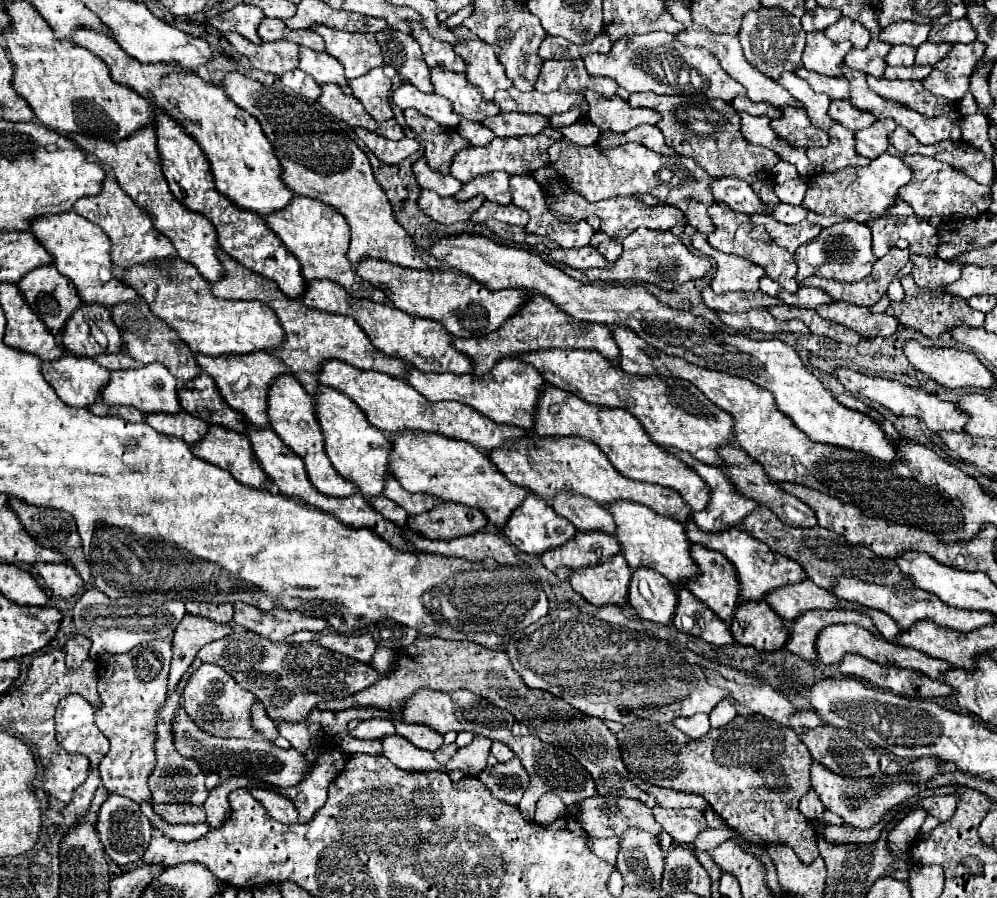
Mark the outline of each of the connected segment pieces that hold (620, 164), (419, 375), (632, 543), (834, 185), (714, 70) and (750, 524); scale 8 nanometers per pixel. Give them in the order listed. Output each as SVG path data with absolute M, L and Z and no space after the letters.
M557 139L549 149L551 165L557 169L561 179L587 201L601 201L611 197L633 197L649 193L659 199L663 205L677 207L685 213L687 221L701 233L711 233L715 229L713 221L707 215L707 209L715 203L711 193L713 177L701 169L691 157L683 155L659 155L643 145L625 143L615 149L601 149L599 145L579 147L569 139Z
M501 357L495 367L485 373L483 377L477 377L473 373L465 375L449 375L449 373L423 373L415 367L411 367L405 373L405 381L419 391L425 399L437 403L437 401L459 401L465 405L471 405L477 409L481 415L489 417L491 421L505 423L505 425L515 425L521 429L531 431L533 429L533 413L535 413L535 403L537 397L541 395L541 389L545 385L543 377L531 369L531 365L525 365L523 361L515 357Z
M613 501L611 505L605 505L605 509L615 519L615 537L621 545L621 555L631 569L655 569L657 573L665 575L673 585L681 585L683 579L697 575L697 565L693 565L693 559L689 557L691 543L687 539L683 523L669 521L667 517L657 517L657 513L645 509L645 505L633 505L631 501Z
M883 153L861 169L845 167L843 171L819 173L809 177L803 207L825 217L839 215L845 219L853 219L857 213L867 213L869 217L885 217L887 211L899 201L899 189L911 181L911 175L913 171L903 163L901 157Z
M665 31L627 37L625 41L617 41L613 45L613 53L593 53L583 61L591 75L611 77L629 93L653 91L663 95L705 95L707 99L721 97L725 103L731 103L735 97L745 95L745 87L721 69L713 53L701 47L685 47L675 39L675 35Z
M765 505L751 511L743 519L743 525L755 539L763 541L769 549L797 561L803 567L803 571L807 573L807 577L815 585L821 585L823 589L831 589L833 581L839 575L857 577L857 579L865 579L869 583L879 583L879 585L905 585L905 583L909 583L905 577L901 579L901 571L897 569L893 559L877 557L871 549L865 549L863 545L851 545L845 539L837 539L835 533L829 533L829 529L823 529L823 527L801 529L801 527L785 525L785 523L777 521L777 515L771 509L765 509Z

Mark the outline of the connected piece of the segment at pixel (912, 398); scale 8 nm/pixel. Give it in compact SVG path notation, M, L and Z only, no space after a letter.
M837 369L837 379L845 385L847 391L851 391L853 395L863 395L863 397L869 397L871 401L877 401L879 405L887 407L889 411L893 411L895 415L911 415L911 417L917 417L919 421L923 421L927 425L927 429L931 429L933 433L939 433L939 431L955 431L955 433L961 433L963 427L967 425L967 421L971 419L967 413L963 413L955 403L949 403L949 401L941 401L937 395L931 395L931 393L925 393L921 389L913 389L913 387L907 387L899 381L891 381L891 379L881 379L881 377L867 377L867 375L861 375L853 369Z

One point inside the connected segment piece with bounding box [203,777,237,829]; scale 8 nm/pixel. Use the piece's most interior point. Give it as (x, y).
(217, 805)

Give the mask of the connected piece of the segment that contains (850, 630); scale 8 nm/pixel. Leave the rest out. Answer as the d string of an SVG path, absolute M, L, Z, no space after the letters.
M829 625L817 635L817 657L819 657L821 663L835 665L837 661L841 661L841 657L845 653L859 653L859 655L863 655L863 657L867 657L875 663L881 663L881 665L893 665L893 667L899 667L899 669L913 669L913 671L925 673L931 679L941 679L945 669L951 667L949 663L945 663L941 659L935 659L935 657L929 657L923 651L909 649L909 647L903 647L899 643L879 639L879 637L871 635L867 629L857 627L857 625Z

